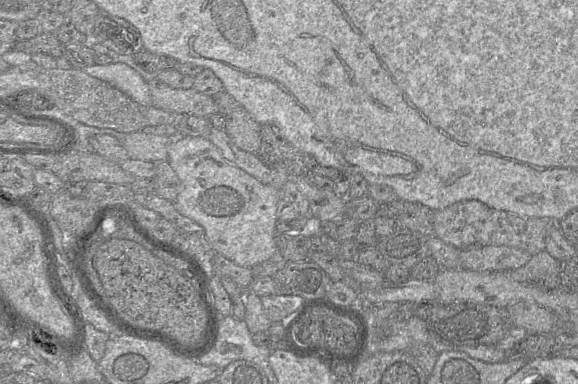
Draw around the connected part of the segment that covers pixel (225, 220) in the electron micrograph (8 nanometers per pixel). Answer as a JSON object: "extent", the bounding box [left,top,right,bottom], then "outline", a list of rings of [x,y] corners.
{"extent":[168,136,281,268],"outline":[[[178,136],[170,144],[168,153],[168,162],[180,180],[180,192],[174,201],[174,206],[176,210],[180,214],[193,220],[202,227],[204,235],[208,240],[210,246],[214,250],[214,252],[222,254],[224,257],[231,260],[235,264],[246,268],[252,268],[253,266],[259,263],[262,263],[274,256],[277,256],[277,245],[276,245],[276,224],[278,222],[277,208],[278,202],[281,198],[279,189],[276,189],[273,186],[262,183],[261,181],[259,181],[252,175],[248,174],[241,168],[230,163],[222,156],[221,152],[212,144],[212,142],[208,138],[202,138],[199,136]]]}

